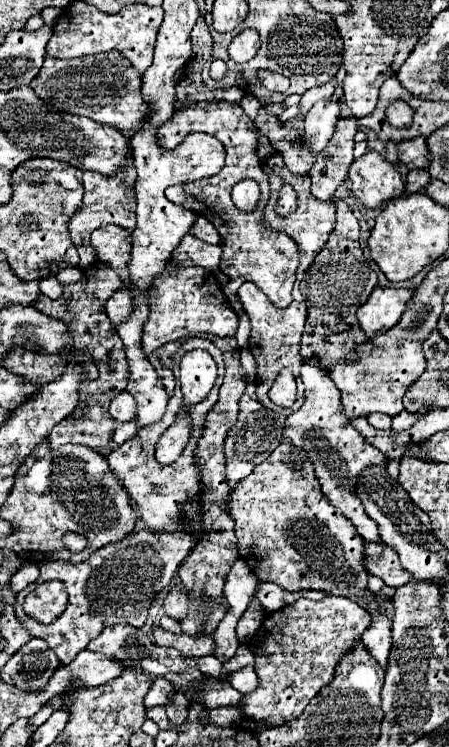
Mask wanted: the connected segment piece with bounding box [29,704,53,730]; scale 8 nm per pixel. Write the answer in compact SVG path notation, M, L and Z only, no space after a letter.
M45 704L45 706L43 706L43 708L41 708L41 710L39 710L39 712L37 712L37 714L35 714L31 720L29 720L31 728L35 730L37 726L41 726L41 724L43 724L43 722L45 722L45 720L51 716L51 714L53 714L53 706L51 706L51 704Z

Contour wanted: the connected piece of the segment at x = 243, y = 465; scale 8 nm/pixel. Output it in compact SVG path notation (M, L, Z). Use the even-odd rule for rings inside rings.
M247 380L247 388L239 400L239 418L233 430L229 430L225 440L225 456L227 456L227 470L225 476L229 482L241 482L247 478L253 468L263 462L281 442L283 438L283 416L271 410L265 410L255 396L255 380Z

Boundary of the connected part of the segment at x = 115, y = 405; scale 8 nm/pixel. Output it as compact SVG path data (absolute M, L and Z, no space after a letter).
M121 392L117 394L111 404L109 404L109 412L113 418L125 422L129 418L135 416L135 402L133 402L133 396L129 392Z

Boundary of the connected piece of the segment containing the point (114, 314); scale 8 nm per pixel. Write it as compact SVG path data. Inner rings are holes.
M123 288L117 290L105 304L105 312L109 316L109 320L117 326L121 322L125 322L125 318L129 318L129 314L133 312L133 296L135 296L135 288Z

